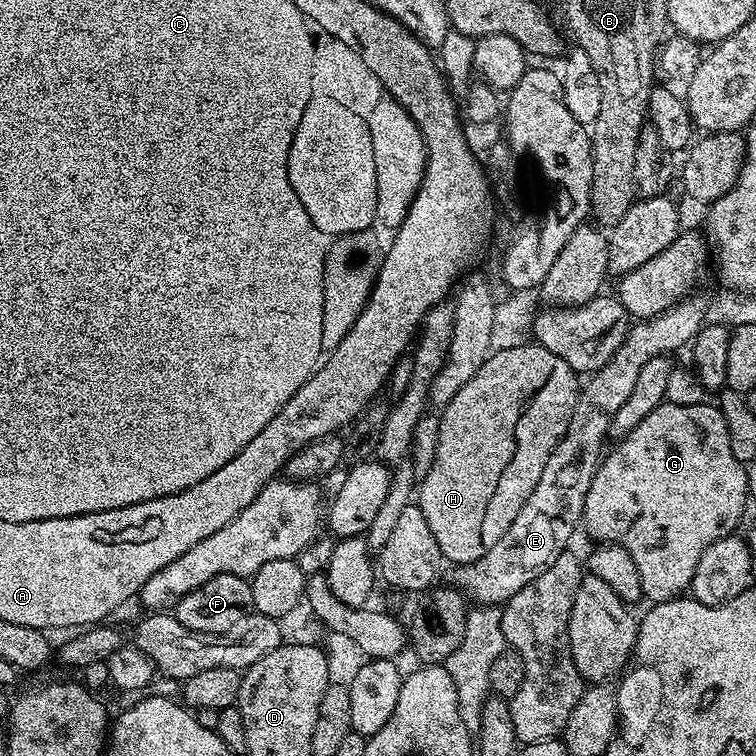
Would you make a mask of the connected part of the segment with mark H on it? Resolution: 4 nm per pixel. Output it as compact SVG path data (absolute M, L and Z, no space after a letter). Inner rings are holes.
M525 342L514 346L513 349L493 351L477 373L454 394L454 398L448 404L443 406L439 413L440 429L434 462L419 481L418 503L422 514L426 517L426 523L430 525L430 531L434 533L434 539L438 542L441 557L447 563L449 560L449 565L473 564L475 560L482 558L482 554L486 554L486 550L490 550L490 546L494 546L494 542L498 542L498 538L502 538L502 534L506 534L506 530L510 530L514 518L518 518L518 510L522 510L522 506L526 506L526 498L534 494L534 486L538 486L538 478L542 478L546 462L550 462L550 454L554 454L558 442L566 434L566 426L570 426L570 414L574 414L574 406L580 396L581 387L576 371L558 354L550 354L550 350L546 350L541 344Z

